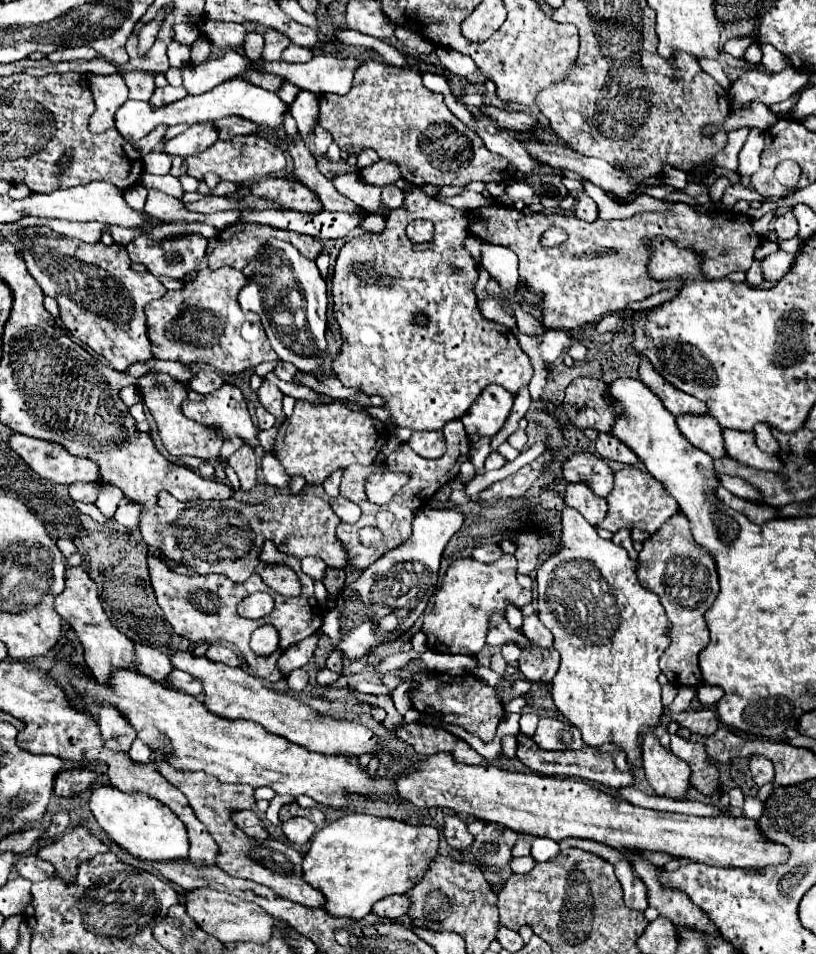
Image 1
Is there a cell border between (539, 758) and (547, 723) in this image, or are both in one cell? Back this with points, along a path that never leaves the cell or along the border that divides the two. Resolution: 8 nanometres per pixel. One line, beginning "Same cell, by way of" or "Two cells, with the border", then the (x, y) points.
Two cells, with the border (533, 738), (535, 740), (535, 743), (537, 743), (537, 745), (541, 749), (565, 750)

